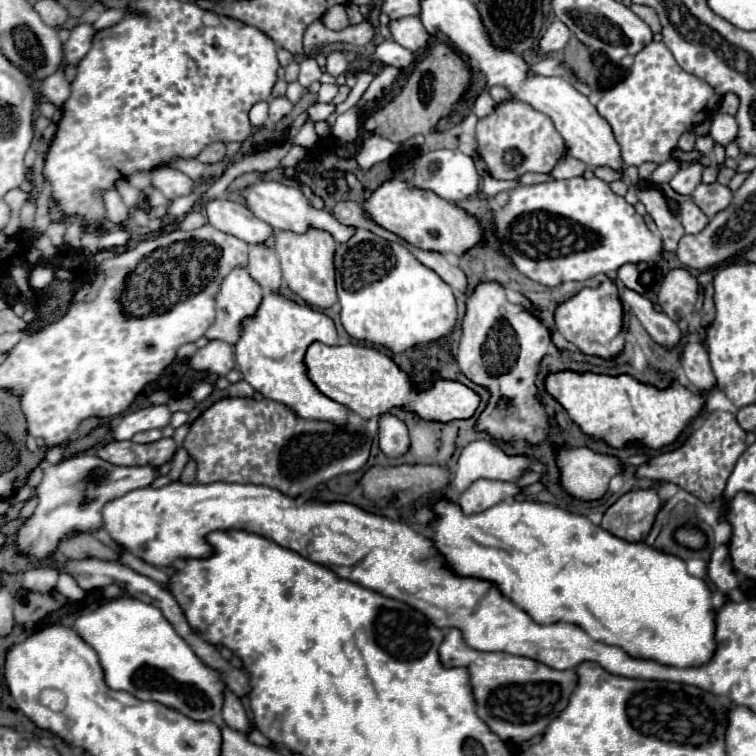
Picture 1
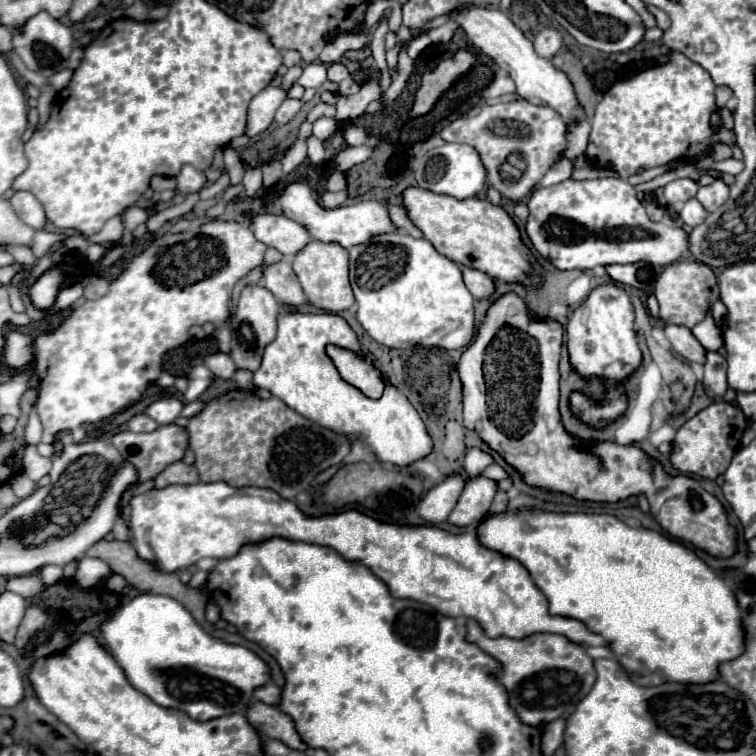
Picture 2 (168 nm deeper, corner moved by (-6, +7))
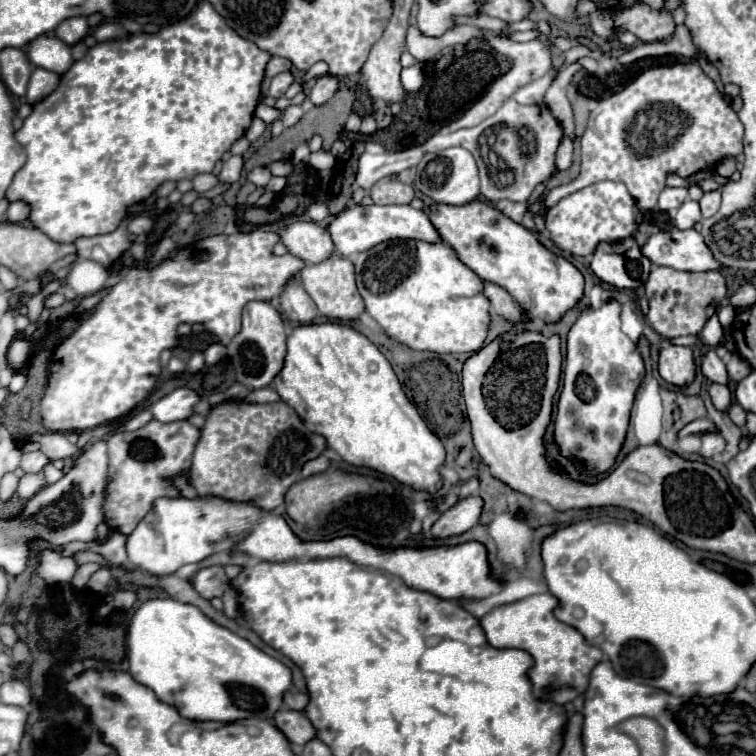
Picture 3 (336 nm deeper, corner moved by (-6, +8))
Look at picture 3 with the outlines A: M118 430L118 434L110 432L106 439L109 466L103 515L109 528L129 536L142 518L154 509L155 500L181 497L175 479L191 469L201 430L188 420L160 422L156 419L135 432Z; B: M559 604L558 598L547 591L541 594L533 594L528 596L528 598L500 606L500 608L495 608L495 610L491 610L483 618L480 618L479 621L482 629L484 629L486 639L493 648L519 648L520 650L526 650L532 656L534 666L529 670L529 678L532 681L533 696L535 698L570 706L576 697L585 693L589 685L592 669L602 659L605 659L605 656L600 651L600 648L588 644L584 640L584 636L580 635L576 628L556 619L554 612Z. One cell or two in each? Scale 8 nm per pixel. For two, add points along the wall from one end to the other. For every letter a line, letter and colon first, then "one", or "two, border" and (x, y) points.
A: one
B: one

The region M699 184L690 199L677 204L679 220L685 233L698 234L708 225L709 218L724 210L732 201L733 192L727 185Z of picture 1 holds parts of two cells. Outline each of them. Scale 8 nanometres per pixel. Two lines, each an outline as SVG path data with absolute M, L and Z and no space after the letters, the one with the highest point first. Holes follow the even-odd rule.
M716 181L713 183L699 184L690 198L708 219L729 206L733 196L733 192L727 185L718 184Z
M691 199L677 204L677 207L680 208L680 212L677 211L677 214L685 233L698 234L708 225L708 217Z

